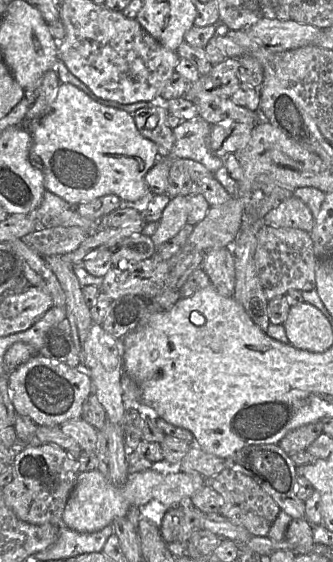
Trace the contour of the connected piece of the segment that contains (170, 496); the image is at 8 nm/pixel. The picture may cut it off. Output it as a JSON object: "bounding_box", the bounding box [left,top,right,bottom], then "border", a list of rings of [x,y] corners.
{"bounding_box":[63,469,206,533],"border":[[[150,469],[128,474],[122,486],[115,486],[98,470],[79,473],[64,509],[63,525],[80,533],[97,532],[111,525],[115,519],[126,517],[131,507],[143,506],[151,500],[159,501],[169,509],[188,504],[191,497],[206,485],[206,481],[198,473]]]}

